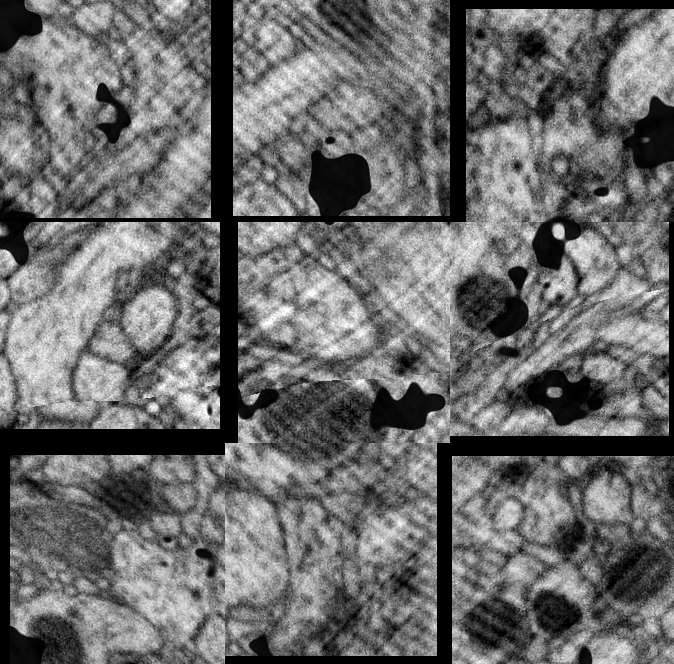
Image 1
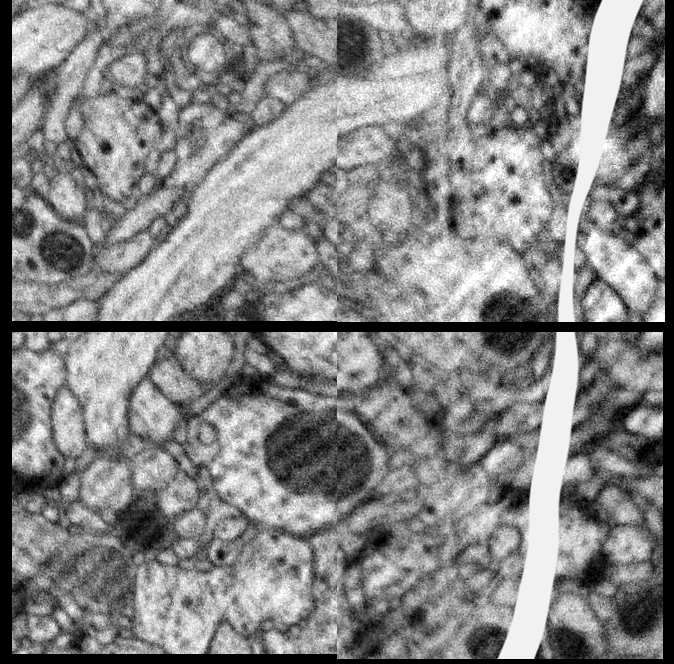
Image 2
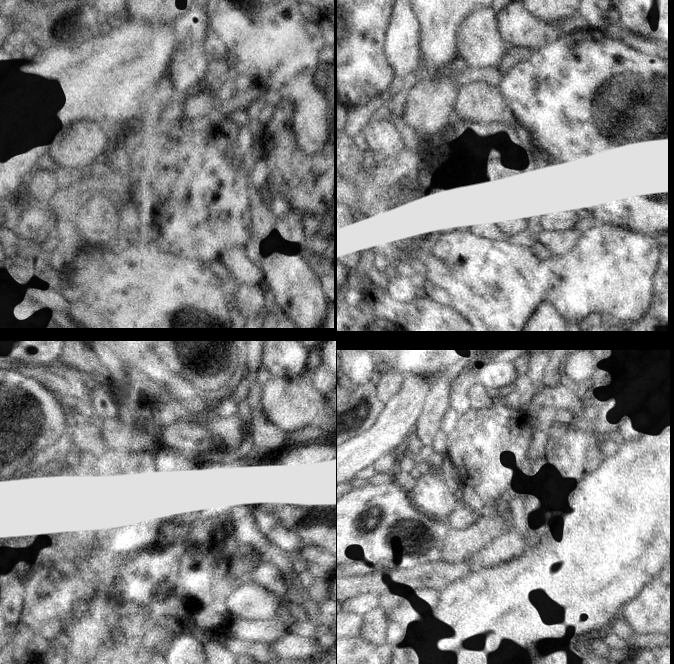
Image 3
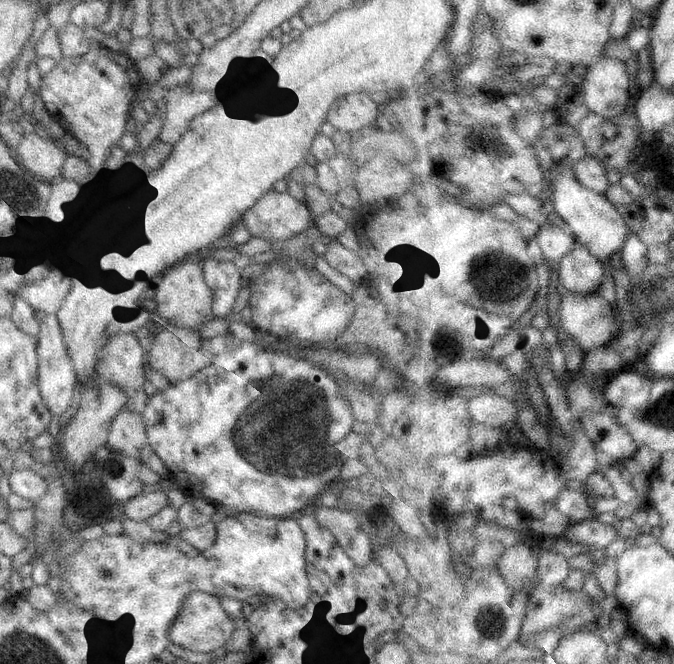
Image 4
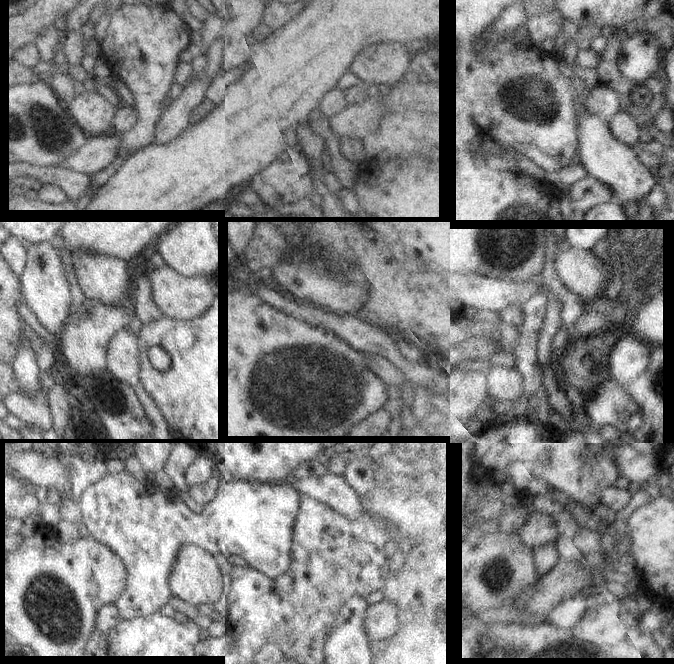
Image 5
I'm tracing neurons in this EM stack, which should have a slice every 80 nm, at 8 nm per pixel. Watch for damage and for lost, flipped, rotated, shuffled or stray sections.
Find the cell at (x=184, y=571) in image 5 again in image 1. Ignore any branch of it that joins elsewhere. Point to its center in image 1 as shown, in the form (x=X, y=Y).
(x=222, y=646)

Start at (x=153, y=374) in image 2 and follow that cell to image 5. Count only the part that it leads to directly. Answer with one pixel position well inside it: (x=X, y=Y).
(x=174, y=295)

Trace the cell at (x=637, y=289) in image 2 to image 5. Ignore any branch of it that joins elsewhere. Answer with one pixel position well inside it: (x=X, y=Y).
(x=607, y=159)

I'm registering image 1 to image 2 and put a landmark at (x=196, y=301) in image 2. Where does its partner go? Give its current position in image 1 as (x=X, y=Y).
(x=147, y=262)

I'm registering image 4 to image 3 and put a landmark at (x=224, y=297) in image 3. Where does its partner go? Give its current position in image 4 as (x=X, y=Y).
(x=519, y=241)

